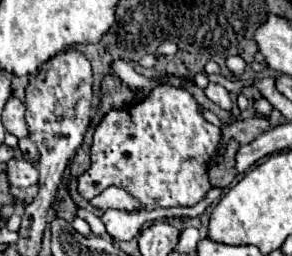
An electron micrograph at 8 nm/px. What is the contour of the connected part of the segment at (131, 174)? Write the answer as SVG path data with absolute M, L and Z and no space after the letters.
M159 85L155 87L143 101L137 105L129 105L125 109L113 109L103 117L93 135L91 147L91 169L79 177L79 191L85 199L93 199L105 187L117 185L137 197L147 211L157 207L193 207L203 201L211 189L207 179L207 161L213 157L221 133L215 125L207 123L201 113L201 105L195 97L175 85Z

